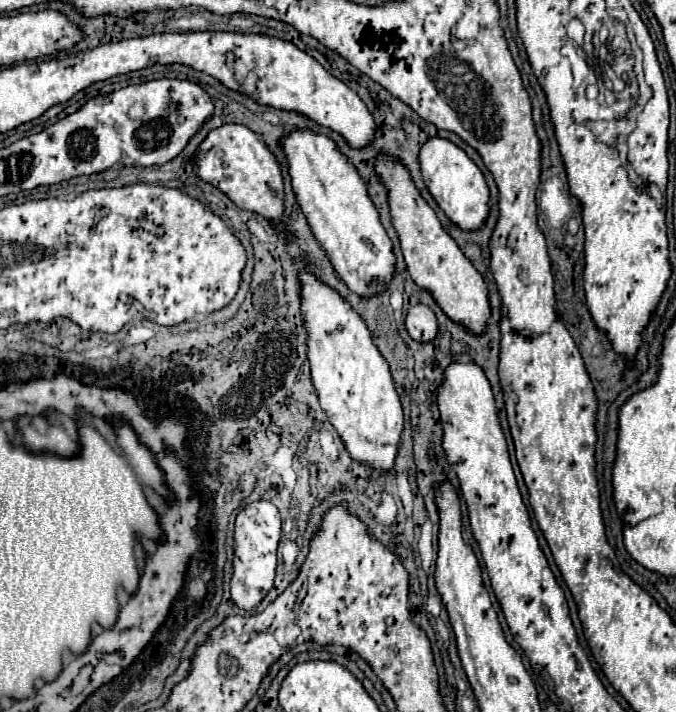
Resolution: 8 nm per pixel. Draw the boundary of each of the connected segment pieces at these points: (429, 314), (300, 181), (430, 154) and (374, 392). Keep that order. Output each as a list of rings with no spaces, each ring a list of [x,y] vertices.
[[[415,305],[407,311],[405,329],[407,329],[409,337],[419,343],[429,343],[439,335],[437,317],[427,305]]]
[[[305,129],[291,131],[283,139],[283,149],[289,161],[289,175],[297,203],[309,219],[315,239],[325,247],[337,275],[351,291],[363,297],[381,293],[385,283],[393,277],[395,255],[391,239],[379,223],[379,213],[355,167],[347,163],[329,137]]]
[[[437,137],[429,139],[429,143],[421,147],[419,161],[423,181],[433,199],[437,201],[437,205],[443,209],[443,213],[463,231],[481,229],[489,217],[489,187],[485,183],[483,173],[467,157],[467,153],[453,145],[451,141]]]
[[[299,251],[293,255],[293,261],[301,263],[297,273],[301,317],[307,331],[307,357],[319,403],[351,457],[369,467],[387,471],[393,467],[403,431],[403,409],[389,363],[371,343],[371,333],[363,317],[335,291],[335,287],[329,287],[311,271],[307,253]]]

